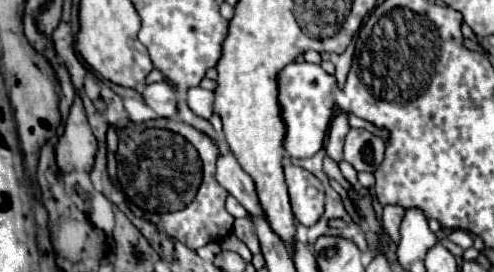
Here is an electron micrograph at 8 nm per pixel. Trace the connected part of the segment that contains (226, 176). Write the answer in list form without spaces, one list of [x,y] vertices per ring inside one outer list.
[[[218,145],[218,147],[220,147],[220,155],[218,155],[216,181],[232,197],[236,197],[250,215],[264,217],[264,211],[262,211],[258,197],[256,197],[256,191],[254,191],[254,181],[250,179],[250,175],[246,175],[246,171],[242,171],[240,163],[234,159],[234,153],[230,149],[226,149],[224,145]]]

